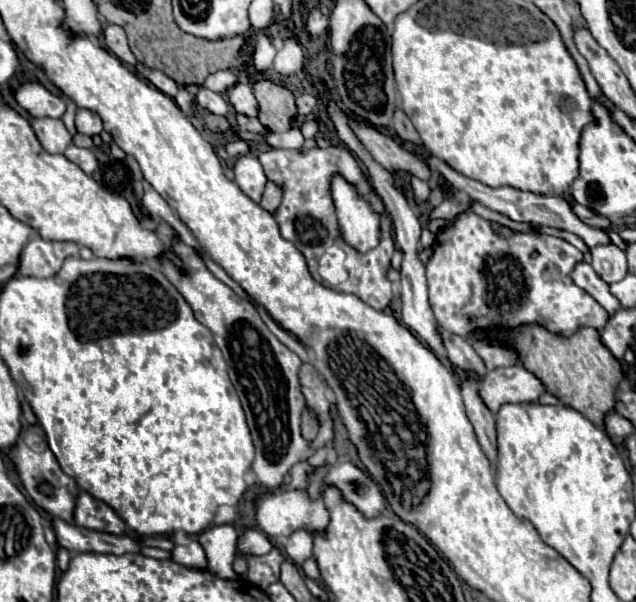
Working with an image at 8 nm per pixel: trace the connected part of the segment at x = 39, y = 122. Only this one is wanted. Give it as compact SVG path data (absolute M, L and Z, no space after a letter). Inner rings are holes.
M51 117L33 119L31 127L33 127L41 147L47 153L63 153L71 145L71 135L65 129L61 119L51 119Z

